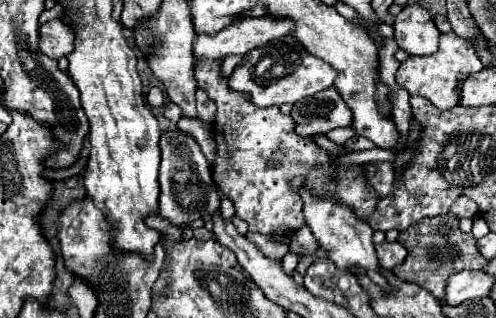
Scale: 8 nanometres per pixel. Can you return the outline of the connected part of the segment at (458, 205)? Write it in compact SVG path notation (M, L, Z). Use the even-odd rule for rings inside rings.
M459 196L459 198L453 202L453 206L451 206L449 212L455 214L457 218L477 218L477 216L479 216L477 204L475 204L471 198L467 198L467 196Z

